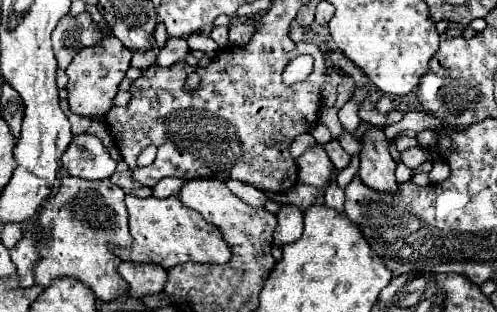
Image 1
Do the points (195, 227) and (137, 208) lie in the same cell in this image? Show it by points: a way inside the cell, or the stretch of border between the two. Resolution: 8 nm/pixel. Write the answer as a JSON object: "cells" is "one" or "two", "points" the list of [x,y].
{"cells":"one","points":[[173,213]]}

